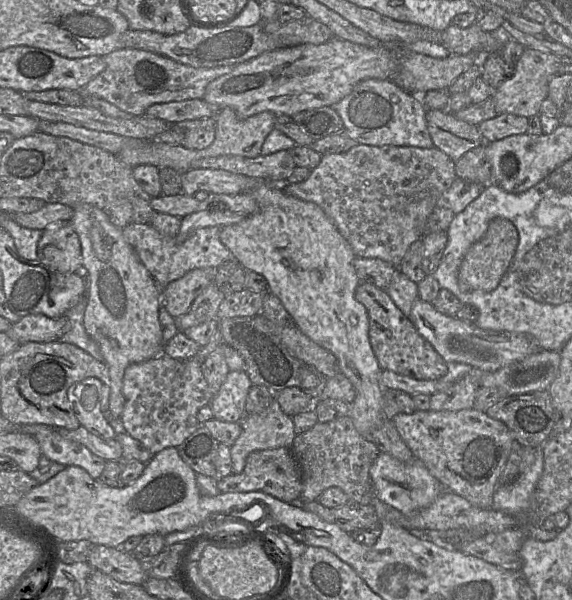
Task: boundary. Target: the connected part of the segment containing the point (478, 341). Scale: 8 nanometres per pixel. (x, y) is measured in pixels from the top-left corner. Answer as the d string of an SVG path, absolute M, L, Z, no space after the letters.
M417 299L409 315L418 333L427 340L447 362L470 365L473 369L494 372L537 351L533 340L522 333L486 330L475 323L438 312L432 303Z

